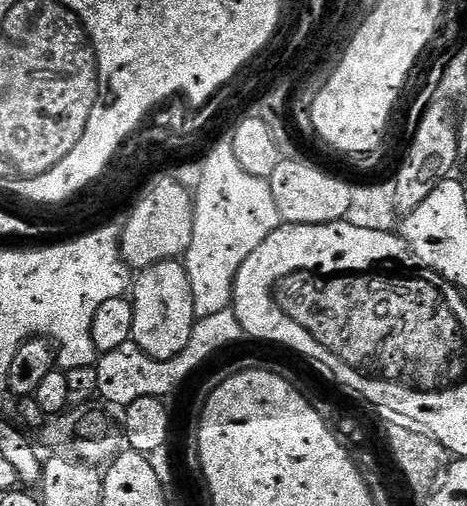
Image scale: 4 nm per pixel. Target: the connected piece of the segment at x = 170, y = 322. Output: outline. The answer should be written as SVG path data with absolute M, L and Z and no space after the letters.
M179 260L159 262L155 266L149 266L134 279L133 282L133 316L132 339L144 350L149 357L159 361L167 361L176 358L191 339L191 333L196 324L193 306L193 293L190 292L190 278L186 274L184 263Z

